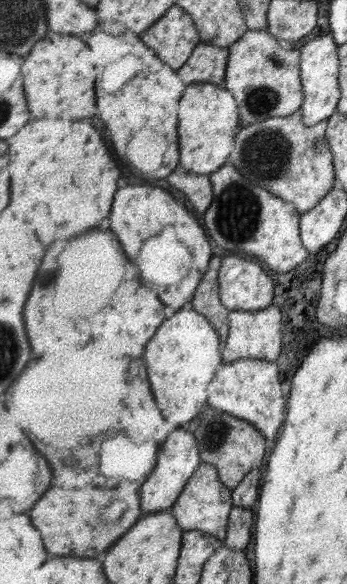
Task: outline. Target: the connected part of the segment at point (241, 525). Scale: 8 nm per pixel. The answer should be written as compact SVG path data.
M232 506L229 510L226 534L222 544L233 550L243 550L252 537L253 516L250 509Z

